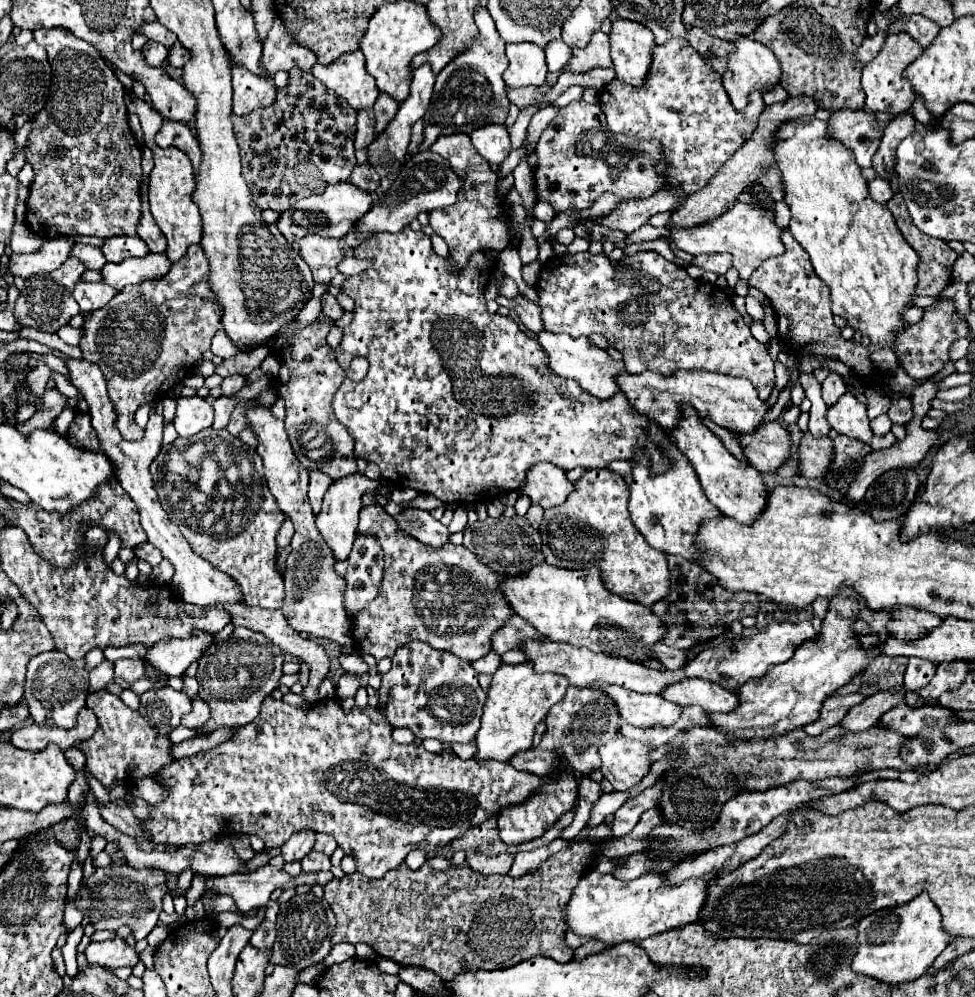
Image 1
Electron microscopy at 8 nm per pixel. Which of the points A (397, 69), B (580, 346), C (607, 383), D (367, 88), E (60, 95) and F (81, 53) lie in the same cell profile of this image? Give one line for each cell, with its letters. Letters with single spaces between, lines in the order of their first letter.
A
B C
D
E F

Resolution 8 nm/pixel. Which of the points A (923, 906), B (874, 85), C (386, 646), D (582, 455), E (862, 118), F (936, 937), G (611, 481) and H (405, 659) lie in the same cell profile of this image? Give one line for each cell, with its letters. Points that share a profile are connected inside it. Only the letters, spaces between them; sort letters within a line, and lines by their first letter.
A F
B
C
D
E
G
H

